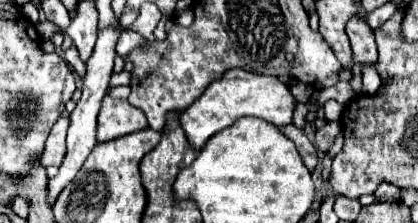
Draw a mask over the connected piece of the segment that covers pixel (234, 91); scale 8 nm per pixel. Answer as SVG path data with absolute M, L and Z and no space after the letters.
M227 69L227 73L221 75L217 81L213 81L213 85L209 85L205 93L201 93L201 97L193 101L193 105L189 105L189 109L179 113L179 125L187 135L189 147L193 151L199 151L211 135L233 125L243 115L259 117L263 121L269 121L271 125L281 127L291 123L293 107L295 99L289 87L281 83L277 77L259 75L245 69Z

